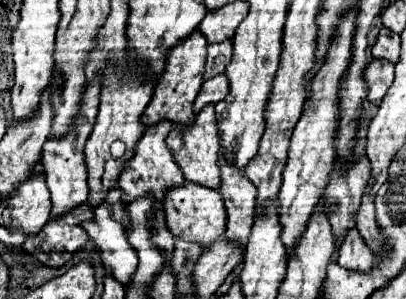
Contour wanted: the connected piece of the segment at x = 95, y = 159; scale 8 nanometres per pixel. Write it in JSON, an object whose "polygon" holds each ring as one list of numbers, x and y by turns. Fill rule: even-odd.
{"polygon":[[114,68,106,70,106,78,104,78,104,84,102,84,98,118,96,118,92,136,86,142,86,166,88,166,88,186,90,186,90,196,88,196,86,204,92,210,98,208,106,200,106,194,116,186,116,182,122,174,122,168,132,160,136,142,142,138,142,134,146,130,146,126,142,126,142,122,140,122,140,116,142,116,142,110,150,102,152,92,154,92,154,80,152,78,140,80,134,74,128,74,126,78,120,78],[116,140,124,142,124,146,126,146,124,156,118,158,118,160,112,158,112,152,110,152,110,146]]}

